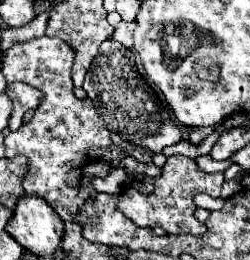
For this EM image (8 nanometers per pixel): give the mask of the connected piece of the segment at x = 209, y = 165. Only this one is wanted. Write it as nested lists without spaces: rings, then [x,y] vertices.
[[[204,155],[204,157],[198,157],[196,163],[198,163],[204,171],[214,173],[214,171],[226,171],[232,161],[230,161],[230,159],[226,159],[226,161],[214,161],[210,155]]]

